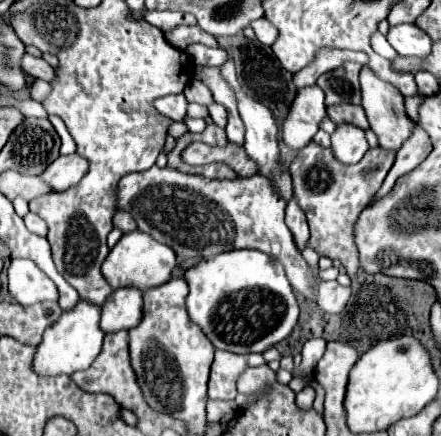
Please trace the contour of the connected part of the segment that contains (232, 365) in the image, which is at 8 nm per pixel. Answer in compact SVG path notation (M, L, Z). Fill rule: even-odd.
M217 349L208 381L209 399L231 396L235 398L238 394L237 379L245 369L247 369L247 357Z

